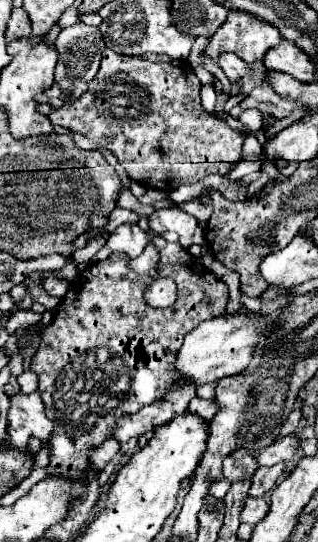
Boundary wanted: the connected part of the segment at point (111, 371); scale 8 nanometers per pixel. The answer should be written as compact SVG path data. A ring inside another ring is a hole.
M155 236L155 238L153 238L153 246L159 250L157 274L169 276L169 278L173 278L173 280L177 282L179 298L175 300L173 306L161 308L161 310L159 310L159 308L151 308L151 306L145 302L145 298L143 298L145 288L153 282L151 276L133 272L133 270L127 266L129 256L127 256L127 254L121 254L121 252L113 252L109 258L105 258L105 260L101 260L101 262L93 262L93 266L87 266L87 268L83 268L83 270L77 274L77 278L71 282L67 294L63 296L61 304L57 306L57 312L55 312L53 322L51 322L51 324L45 328L45 332L43 332L39 350L37 350L37 354L33 356L29 368L31 368L31 372L35 372L37 378L39 378L39 394L41 394L43 404L45 404L45 414L47 414L47 418L53 420L53 424L55 424L53 434L51 434L51 438L49 438L49 466L47 466L47 470L49 470L51 474L61 474L61 478L79 478L79 468L81 468L81 466L83 466L83 472L81 472L81 474L85 474L85 470L89 470L89 450L93 450L93 446L101 446L101 442L103 442L103 440L107 438L107 434L113 430L113 424L117 422L117 418L121 418L123 414L133 414L133 412L141 410L143 406L161 400L161 398L171 390L171 384L175 382L173 358L175 358L177 350L181 348L183 336L189 334L189 330L193 330L193 328L195 328L199 322L203 322L203 320L217 318L217 316L225 316L225 308L227 308L227 302L229 302L229 300L227 300L227 294L229 294L229 292L227 292L227 284L225 284L223 280L219 280L209 268L205 268L205 266L199 262L199 258L193 258L181 244L169 244L169 242L165 242L161 236Z

